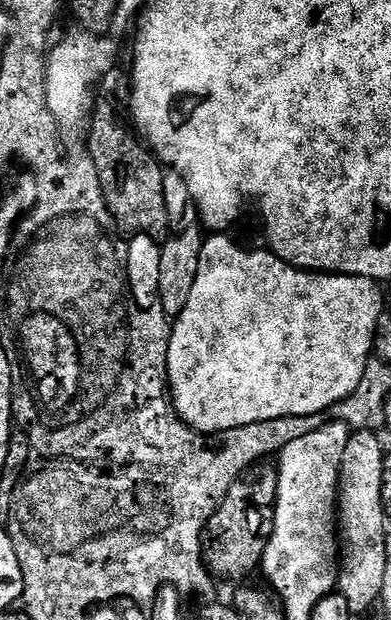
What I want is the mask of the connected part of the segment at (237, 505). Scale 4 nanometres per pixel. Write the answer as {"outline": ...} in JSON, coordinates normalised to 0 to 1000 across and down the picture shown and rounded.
{"outline":[[[655,748],[586,787],[519,865],[519,905],[552,934],[619,940],[673,911],[678,884],[703,850],[703,808],[714,760],[693,748]]]}

